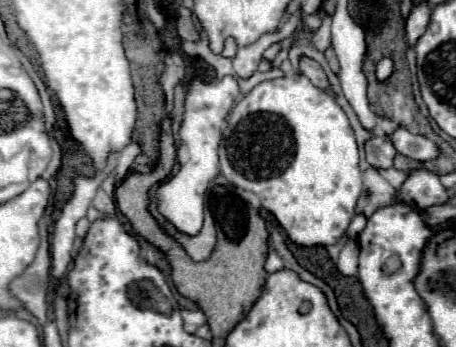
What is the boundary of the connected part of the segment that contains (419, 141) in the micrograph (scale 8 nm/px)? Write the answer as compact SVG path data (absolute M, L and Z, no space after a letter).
M401 126L395 128L389 138L391 138L391 142L393 142L393 146L397 148L399 154L405 154L413 160L425 162L425 160L431 160L431 158L437 156L437 146L429 138L411 134L409 130L405 130Z

